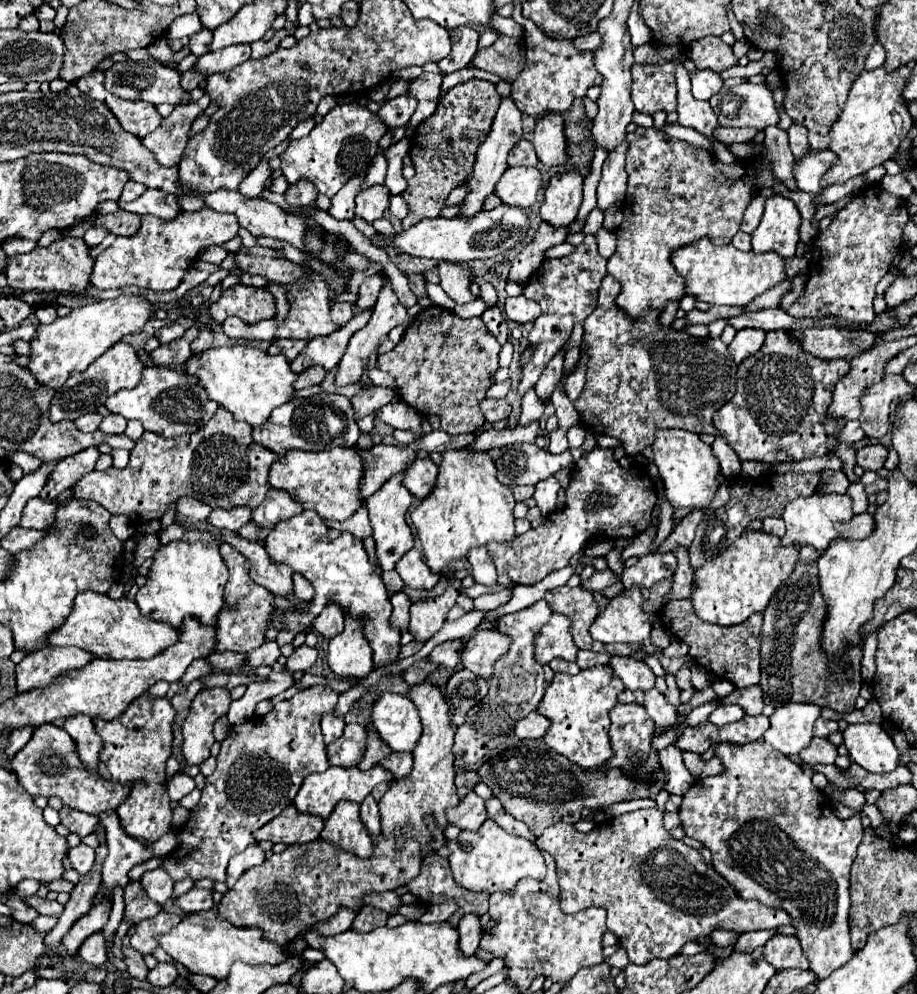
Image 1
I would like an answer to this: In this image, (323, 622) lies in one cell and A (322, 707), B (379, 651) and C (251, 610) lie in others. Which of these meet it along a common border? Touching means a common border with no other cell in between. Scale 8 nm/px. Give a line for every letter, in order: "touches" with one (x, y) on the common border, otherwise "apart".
A: apart
B: touches (328, 603)
C: apart

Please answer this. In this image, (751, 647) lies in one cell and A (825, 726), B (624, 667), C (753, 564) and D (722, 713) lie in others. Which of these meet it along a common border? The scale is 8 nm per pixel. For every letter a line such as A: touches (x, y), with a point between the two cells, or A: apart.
A: apart
B: apart
C: touches (720, 624)
D: apart

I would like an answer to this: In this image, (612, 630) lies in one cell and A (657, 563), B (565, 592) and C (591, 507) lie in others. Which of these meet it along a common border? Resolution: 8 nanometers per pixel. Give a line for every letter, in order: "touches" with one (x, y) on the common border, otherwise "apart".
A: touches (630, 588)
B: touches (605, 642)
C: apart

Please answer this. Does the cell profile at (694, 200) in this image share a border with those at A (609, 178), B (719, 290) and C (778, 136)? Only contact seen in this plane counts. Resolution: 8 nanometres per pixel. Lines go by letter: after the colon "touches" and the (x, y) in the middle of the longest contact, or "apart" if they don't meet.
A: touches (625, 171)
B: touches (689, 244)
C: touches (768, 162)

